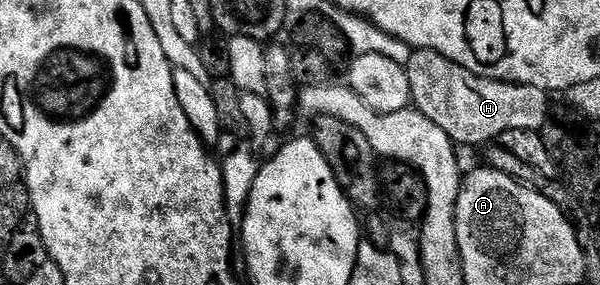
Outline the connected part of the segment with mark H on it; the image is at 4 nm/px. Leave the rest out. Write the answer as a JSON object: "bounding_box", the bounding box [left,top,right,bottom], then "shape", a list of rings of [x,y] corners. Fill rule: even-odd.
{"bounding_box":[404,49,551,146],"shape":[[[431,49],[413,50],[410,58],[406,60],[404,68],[408,75],[413,108],[421,111],[428,119],[432,119],[432,123],[436,123],[436,127],[440,127],[440,131],[448,134],[450,140],[459,146],[478,145],[481,143],[482,137],[500,139],[504,135],[504,131],[541,130],[542,124],[551,116],[551,98],[545,89],[537,89],[531,85],[512,85],[508,81],[493,81],[475,73],[469,73],[456,63],[452,63],[452,59]]]}

